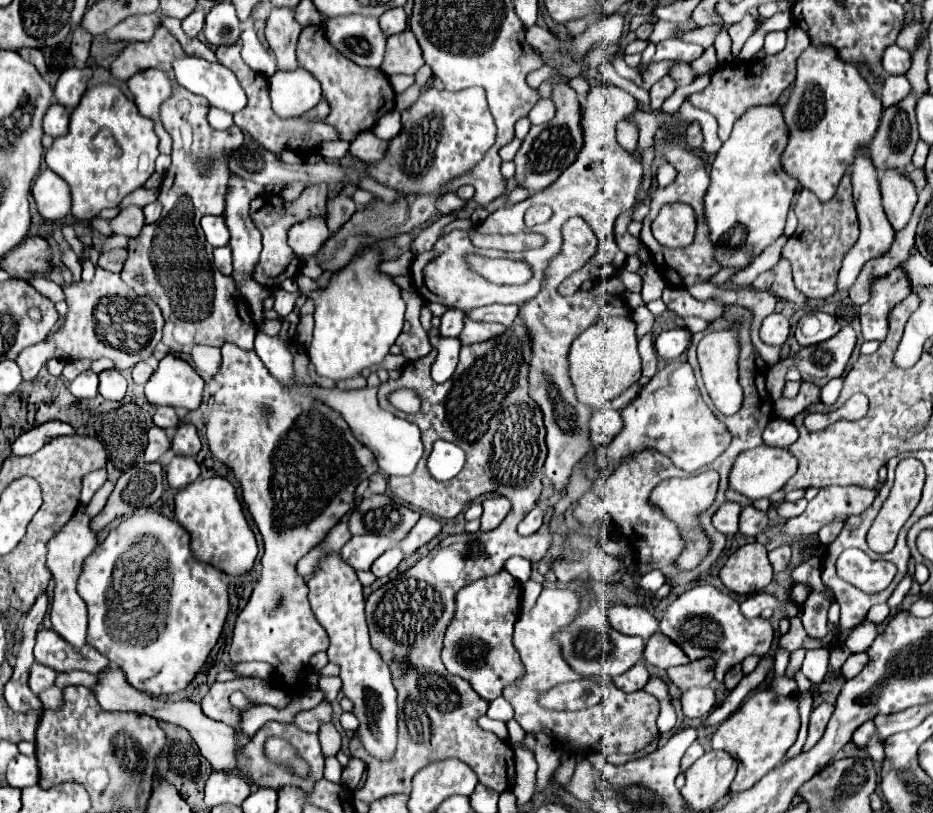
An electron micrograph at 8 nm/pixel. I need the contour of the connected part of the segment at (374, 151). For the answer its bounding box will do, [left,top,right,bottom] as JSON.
[350,130,388,162]

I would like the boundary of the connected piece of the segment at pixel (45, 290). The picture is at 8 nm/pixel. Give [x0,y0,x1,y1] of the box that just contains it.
[30,278,64,302]

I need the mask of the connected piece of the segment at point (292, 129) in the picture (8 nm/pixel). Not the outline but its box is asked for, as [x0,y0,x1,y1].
[216,44,338,158]

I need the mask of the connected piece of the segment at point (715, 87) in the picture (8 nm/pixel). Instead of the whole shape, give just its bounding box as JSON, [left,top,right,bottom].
[690,26,810,140]

